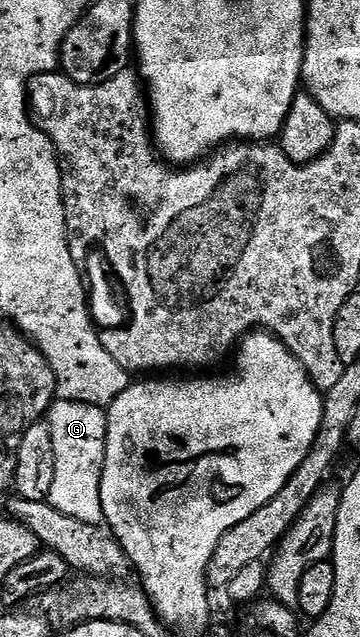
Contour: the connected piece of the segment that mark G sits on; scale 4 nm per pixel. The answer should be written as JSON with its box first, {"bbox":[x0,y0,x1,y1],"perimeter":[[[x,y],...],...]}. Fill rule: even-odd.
{"bbox":[45,399,107,525],"perimeter":[[[56,399],[48,409],[45,420],[53,435],[53,487],[49,498],[51,505],[57,507],[57,511],[61,511],[61,515],[69,515],[69,519],[79,519],[81,523],[90,525],[103,525],[101,479],[105,467],[105,447],[107,446],[106,408],[102,405]]]}

